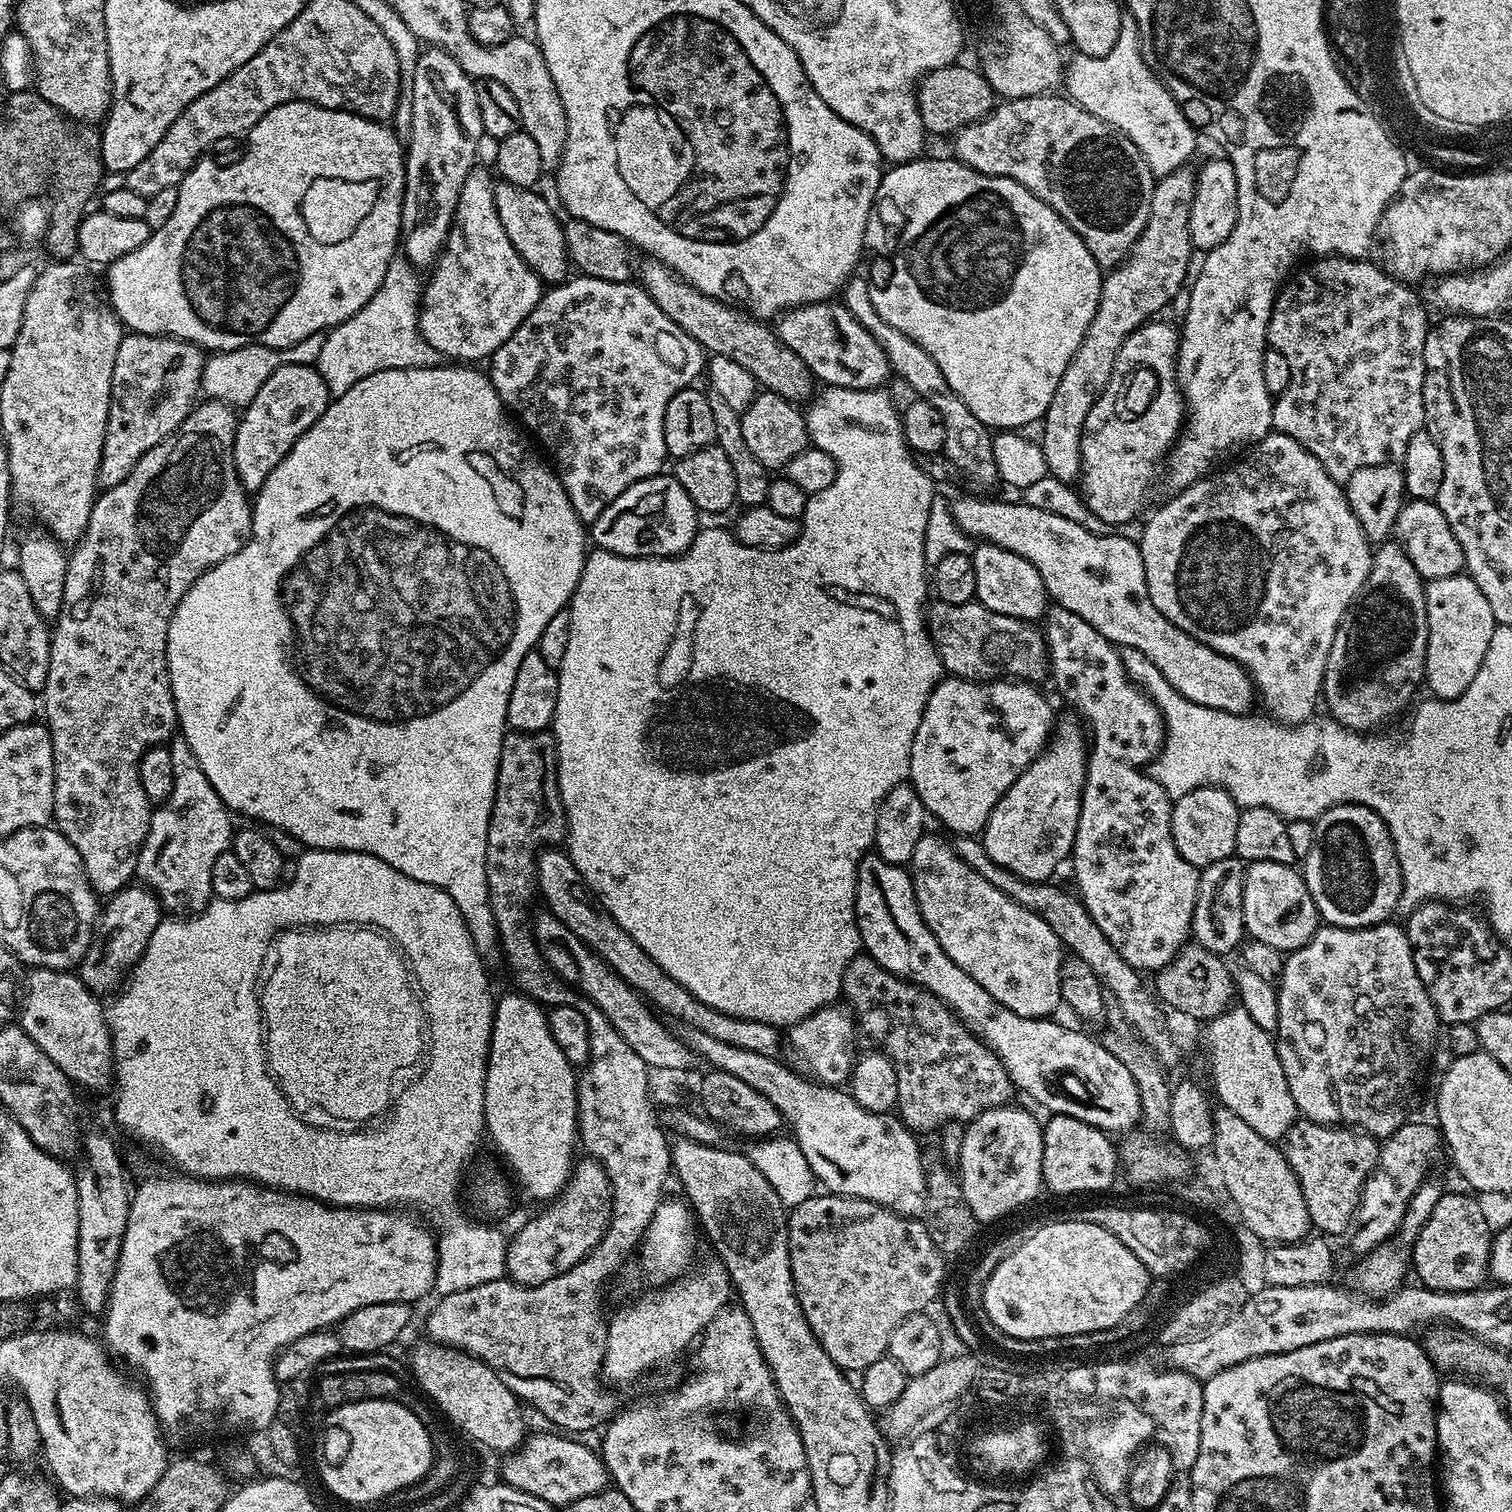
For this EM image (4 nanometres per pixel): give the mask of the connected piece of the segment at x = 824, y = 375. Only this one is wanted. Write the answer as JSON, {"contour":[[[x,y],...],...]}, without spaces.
{"contour":[[[825,302],[790,308],[775,321],[774,331],[781,342],[806,362],[817,381],[825,380],[832,388],[866,392],[879,389],[879,384],[886,383],[890,377],[888,359],[882,346],[878,346],[874,334],[853,318],[843,303]]]}

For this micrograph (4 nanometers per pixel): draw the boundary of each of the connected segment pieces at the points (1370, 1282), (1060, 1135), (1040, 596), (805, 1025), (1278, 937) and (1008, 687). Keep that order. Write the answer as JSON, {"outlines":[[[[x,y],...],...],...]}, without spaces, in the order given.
{"outlines":[[[[1425,1179],[1418,1186],[1418,1190],[1414,1190],[1394,1239],[1389,1243],[1379,1244],[1377,1248],[1372,1248],[1357,1259],[1360,1261],[1357,1262],[1354,1272],[1354,1282],[1357,1285],[1354,1286],[1359,1293],[1370,1298],[1383,1298],[1403,1285],[1403,1279],[1410,1272],[1410,1250],[1416,1245],[1418,1234],[1422,1234],[1422,1226],[1426,1226],[1430,1214],[1434,1214],[1434,1206],[1438,1206],[1442,1195],[1439,1182],[1432,1179]]],[[[1059,1114],[1047,1117],[1042,1146],[1043,1187],[1060,1196],[1072,1196],[1075,1192],[1104,1192],[1116,1180],[1118,1172],[1118,1148],[1112,1145],[1113,1137],[1093,1124]]],[[[987,542],[977,545],[977,548],[971,549],[970,552],[974,562],[975,599],[998,614],[1029,622],[1039,621],[1049,607],[1050,595],[1044,588],[1038,570],[1034,570],[1034,566],[1026,562],[1026,558],[1014,554],[1009,548]]],[[[829,1006],[820,1008],[812,1016],[807,1016],[805,1020],[799,1020],[798,1023],[791,1025],[787,1029],[786,1038],[792,1042],[792,1048],[796,1051],[796,1056],[800,1059],[800,1064],[805,1068],[807,1075],[811,1077],[817,1085],[820,1086],[844,1086],[849,1083],[852,1066],[854,1063],[854,1055],[852,1056],[852,1028],[854,1032],[854,1020],[850,1015],[847,1007]]],[[[1254,860],[1245,867],[1242,914],[1244,931],[1251,939],[1266,942],[1266,946],[1274,946],[1285,954],[1308,944],[1322,924],[1303,875],[1293,865],[1278,862]]],[[[944,678],[930,694],[908,755],[908,775],[918,798],[922,798],[925,813],[937,816],[952,834],[975,837],[983,833],[994,806],[1043,752],[1052,735],[1054,715],[1047,698],[1036,688],[1039,687],[1035,683],[1013,682],[1008,678],[987,682]]]]}

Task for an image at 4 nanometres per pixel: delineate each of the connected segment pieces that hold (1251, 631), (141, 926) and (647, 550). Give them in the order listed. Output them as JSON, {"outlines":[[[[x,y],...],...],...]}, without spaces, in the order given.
{"outlines":[[[[1273,431],[1240,459],[1232,462],[1237,464],[1229,463],[1225,472],[1213,471],[1204,479],[1195,480],[1188,488],[1179,489],[1173,500],[1166,501],[1149,518],[1148,525],[1144,528],[1144,537],[1139,537],[1138,540],[1146,570],[1148,597],[1152,599],[1154,606],[1158,606],[1163,616],[1174,622],[1174,626],[1186,630],[1186,634],[1198,638],[1198,642],[1237,660],[1242,667],[1248,669],[1262,700],[1264,696],[1266,703],[1276,704],[1277,710],[1284,716],[1301,715],[1300,717],[1308,718],[1313,715],[1312,707],[1318,704],[1317,697],[1324,687],[1324,671],[1330,646],[1334,646],[1334,634],[1344,621],[1344,615],[1364,589],[1364,583],[1372,569],[1374,548],[1366,538],[1358,518],[1354,518],[1354,510],[1350,510],[1345,489],[1334,478],[1330,478],[1330,474],[1326,474],[1326,466],[1322,466],[1322,462],[1318,462],[1318,458],[1314,458],[1310,450],[1294,442],[1294,438]]],[[[132,882],[120,891],[112,893],[107,897],[100,915],[96,918],[92,941],[88,943],[86,954],[78,965],[80,981],[97,994],[115,993],[125,983],[128,973],[142,958],[161,919],[162,905],[159,898],[143,883]]],[[[661,474],[651,476],[645,480],[634,482],[602,514],[595,522],[595,527],[600,528],[599,547],[607,552],[617,552],[620,556],[678,556],[686,551],[696,537],[698,531],[698,509],[682,490],[675,475]]]]}

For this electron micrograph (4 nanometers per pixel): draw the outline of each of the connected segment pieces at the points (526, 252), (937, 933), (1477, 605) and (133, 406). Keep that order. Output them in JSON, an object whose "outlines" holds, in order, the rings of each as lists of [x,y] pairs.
{"outlines":[[[[497,183],[498,218],[502,218],[502,230],[506,230],[506,238],[510,238],[514,250],[518,250],[520,257],[538,273],[541,281],[555,286],[570,276],[570,261],[564,245],[564,225],[561,217],[552,213],[551,206],[538,193],[531,188]]],[[[932,834],[918,838],[910,875],[922,918],[926,926],[930,926],[934,938],[938,938],[942,950],[946,950],[949,958],[962,966],[962,970],[966,970],[966,974],[970,974],[970,978],[982,986],[982,990],[991,994],[996,1003],[1014,1010],[1014,1014],[1035,1020],[1051,1017],[1055,1013],[1052,1011],[1061,1007],[1060,968],[1066,959],[1066,949],[1060,943],[1058,934],[1041,916],[1012,901],[1002,890],[992,886],[982,874],[960,860],[948,840],[939,840]]],[[[1467,574],[1438,578],[1424,585],[1426,594],[1426,622],[1428,623],[1428,657],[1424,663],[1426,688],[1437,700],[1457,700],[1466,686],[1474,682],[1474,674],[1490,650],[1497,623],[1486,594]]],[[[134,331],[124,335],[114,358],[110,414],[106,422],[102,458],[96,471],[96,483],[101,489],[118,486],[118,482],[122,482],[122,478],[126,478],[126,474],[130,474],[130,470],[138,466],[138,458],[142,458],[146,450],[158,446],[158,442],[175,433],[176,427],[192,411],[197,399],[196,392],[198,396],[201,391],[200,379],[204,373],[205,359],[205,349],[185,340],[175,340],[173,336],[151,336]]]]}

